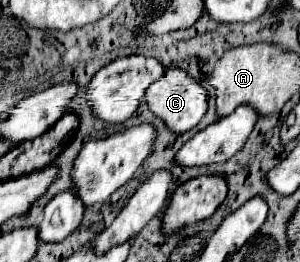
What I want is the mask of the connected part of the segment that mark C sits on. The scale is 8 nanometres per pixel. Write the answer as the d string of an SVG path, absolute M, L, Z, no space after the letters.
M168 68L164 70L162 78L156 80L148 90L146 90L146 102L148 108L152 110L152 114L156 114L170 130L178 130L178 132L188 132L192 130L202 116L206 114L206 106L208 106L208 94L206 90L184 70L180 68Z

